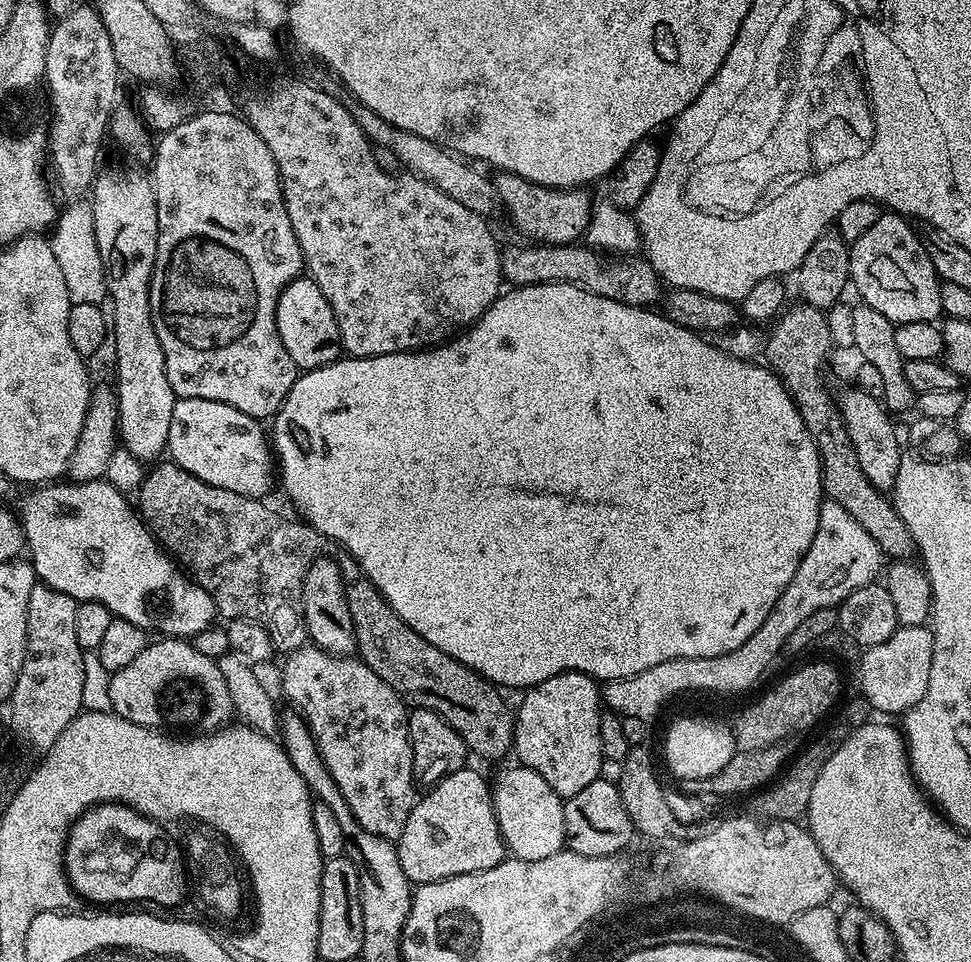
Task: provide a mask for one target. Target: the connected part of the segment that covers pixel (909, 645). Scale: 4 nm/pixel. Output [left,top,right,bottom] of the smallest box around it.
[859,627,934,714]

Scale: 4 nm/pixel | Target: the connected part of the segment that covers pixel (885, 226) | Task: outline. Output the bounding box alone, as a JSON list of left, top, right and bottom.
[848,211,941,325]

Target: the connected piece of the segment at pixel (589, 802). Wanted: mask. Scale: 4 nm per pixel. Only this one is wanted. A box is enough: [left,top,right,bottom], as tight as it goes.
[564,779,634,856]

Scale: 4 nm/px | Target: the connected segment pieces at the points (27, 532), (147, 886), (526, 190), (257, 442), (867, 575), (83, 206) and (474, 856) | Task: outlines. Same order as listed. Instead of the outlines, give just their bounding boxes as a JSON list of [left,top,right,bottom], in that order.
[[18,479,218,638],[64,802,190,906],[494,172,593,244],[166,398,274,498],[602,499,882,718],[50,198,108,305],[395,766,506,886]]

